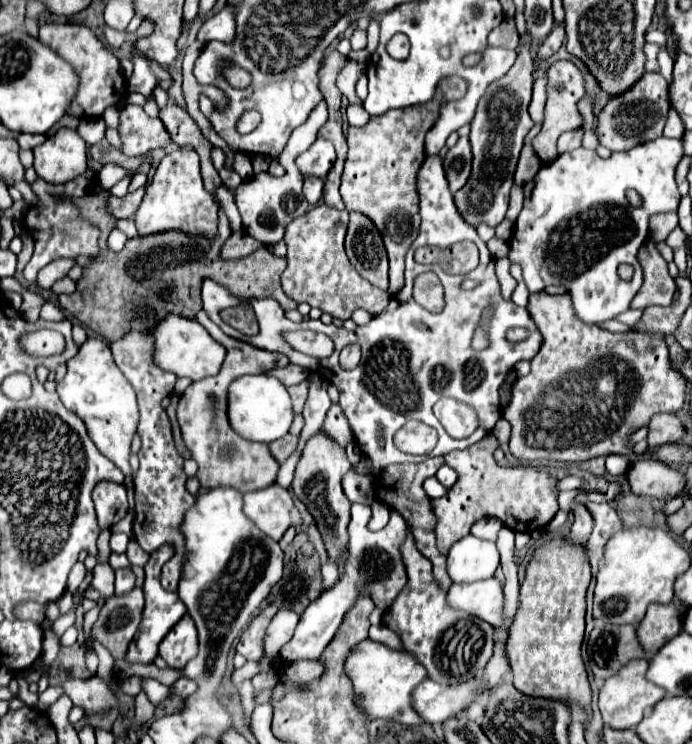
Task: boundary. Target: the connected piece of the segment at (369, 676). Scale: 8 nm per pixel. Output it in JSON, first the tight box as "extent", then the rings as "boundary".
{"extent":[345,640,427,726],"boundary":[[[363,640],[363,644],[357,644],[355,652],[347,656],[345,672],[351,678],[355,692],[359,692],[359,704],[367,712],[369,718],[387,718],[397,720],[407,726],[419,726],[427,724],[413,708],[411,694],[413,690],[427,678],[425,668],[415,660],[415,656],[407,650],[393,650],[389,646],[383,646],[373,640]]]}

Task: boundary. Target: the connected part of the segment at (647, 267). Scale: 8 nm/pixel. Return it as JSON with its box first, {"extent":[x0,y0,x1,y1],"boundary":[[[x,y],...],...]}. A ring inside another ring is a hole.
{"extent":[631,240,675,308],"boundary":[[[647,240],[637,254],[637,260],[643,268],[643,286],[635,294],[631,308],[647,308],[651,304],[669,306],[675,294],[675,280],[667,272],[665,258],[657,252],[655,242]]]}

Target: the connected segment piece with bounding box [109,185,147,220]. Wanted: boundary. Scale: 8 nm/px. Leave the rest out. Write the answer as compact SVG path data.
M144 185L137 192L133 192L133 194L127 194L127 196L123 196L123 198L115 198L115 196L111 196L109 198L109 210L111 210L111 214L119 220L119 218L133 218L135 216L135 212L139 210L139 204L141 204L141 200L143 200L143 194L145 194L147 186Z

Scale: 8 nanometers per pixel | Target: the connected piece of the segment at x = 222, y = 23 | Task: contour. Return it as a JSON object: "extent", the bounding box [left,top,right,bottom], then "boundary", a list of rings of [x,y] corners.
{"extent":[197,4,237,44],"boundary":[[[237,4],[225,6],[219,14],[209,18],[197,34],[197,40],[209,42],[209,40],[219,40],[225,44],[231,44],[235,38],[235,14],[237,14]]]}

